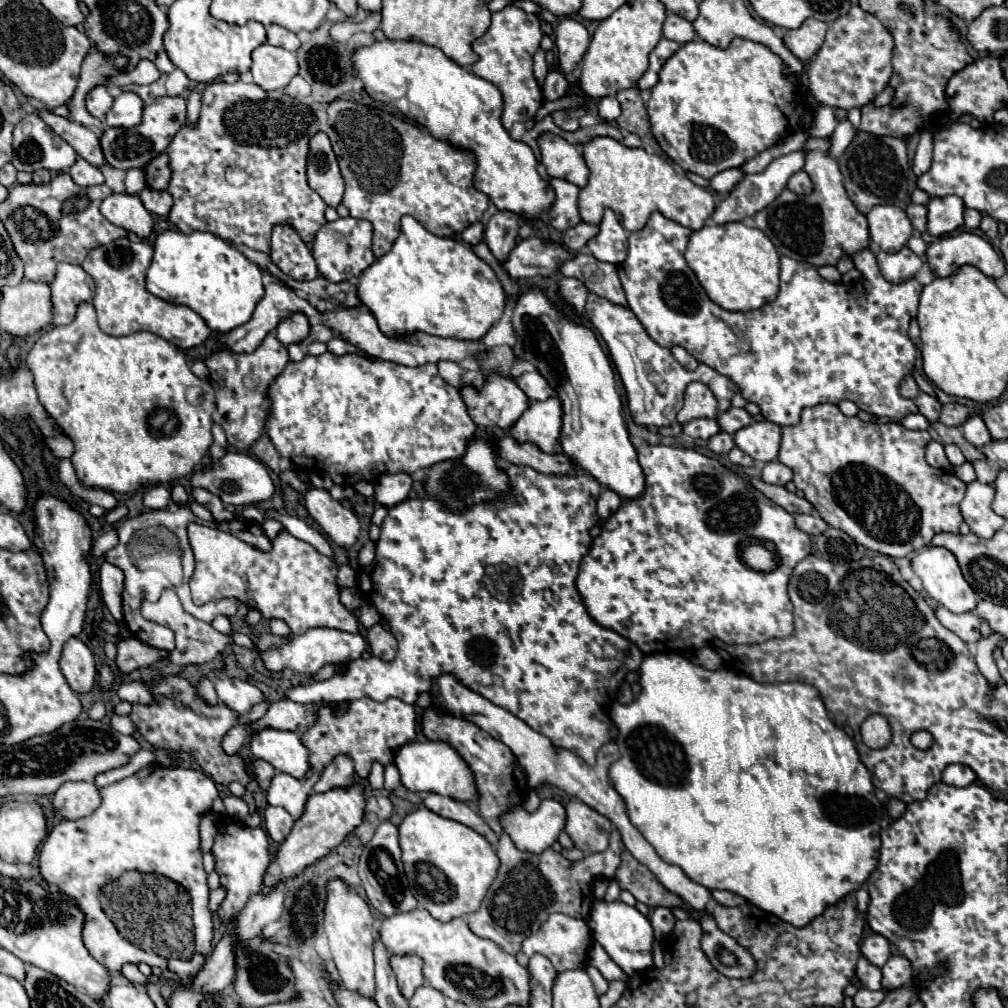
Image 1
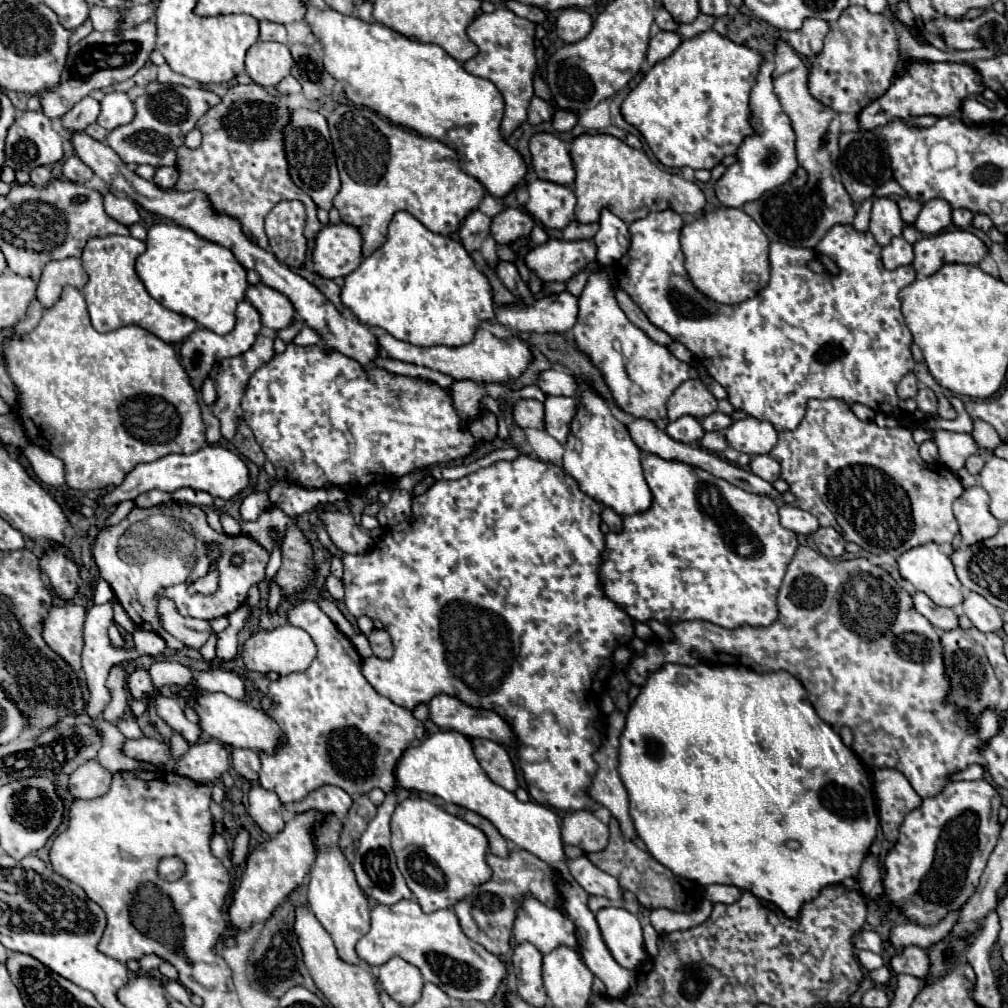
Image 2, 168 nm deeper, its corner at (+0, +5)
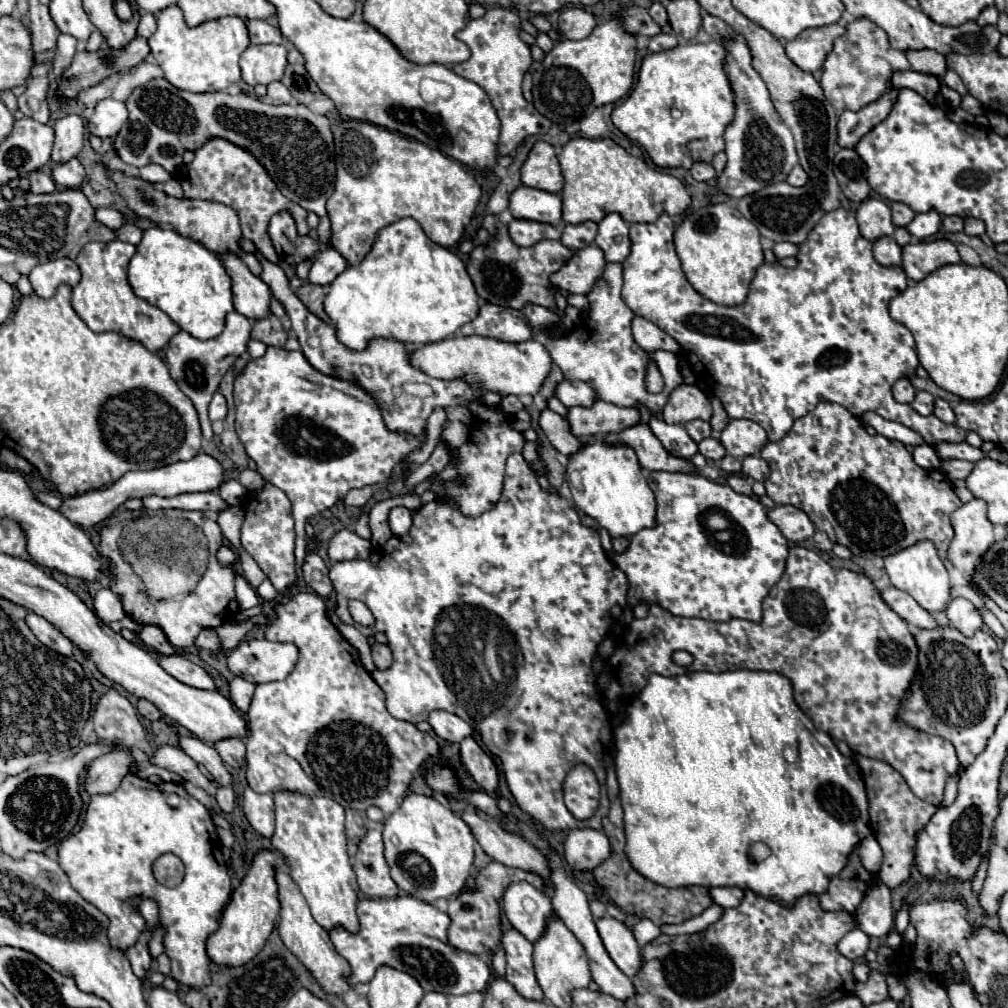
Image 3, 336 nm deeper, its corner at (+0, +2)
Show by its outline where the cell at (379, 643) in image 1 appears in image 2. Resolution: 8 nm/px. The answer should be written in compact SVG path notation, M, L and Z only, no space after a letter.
M372 630L368 640L370 640L374 656L378 656L378 658L392 658L394 648L392 648L390 634L386 630Z

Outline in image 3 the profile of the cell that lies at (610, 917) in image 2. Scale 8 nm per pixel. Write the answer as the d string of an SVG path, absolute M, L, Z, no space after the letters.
M602 917L596 921L596 929L598 929L598 935L610 955L610 959L618 965L618 969L628 975L628 977L634 977L640 969L640 949L638 949L638 943L632 935L632 931L612 919L612 917Z

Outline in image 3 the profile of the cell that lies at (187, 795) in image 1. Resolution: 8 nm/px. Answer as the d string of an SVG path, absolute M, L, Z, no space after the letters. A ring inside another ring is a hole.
M128 775L116 791L92 795L82 829L60 843L58 863L72 887L108 915L112 931L108 939L112 947L126 951L136 943L146 923L126 901L136 895L150 897L158 901L160 923L166 927L164 949L170 957L170 975L186 987L208 981L210 961L206 955L206 939L218 929L232 887L208 809L194 797L188 797L180 783L154 785L136 775ZM162 853L176 853L184 861L186 879L178 887L164 887L152 875L152 863ZM104 869L120 869L110 881L112 897L106 897L106 901Z

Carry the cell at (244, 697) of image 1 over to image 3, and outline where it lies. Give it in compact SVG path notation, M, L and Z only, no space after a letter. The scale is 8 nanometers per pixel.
M158 655L158 663L166 673L170 673L174 679L178 679L184 685L190 685L196 689L216 689L212 677L200 665L184 659L184 657Z

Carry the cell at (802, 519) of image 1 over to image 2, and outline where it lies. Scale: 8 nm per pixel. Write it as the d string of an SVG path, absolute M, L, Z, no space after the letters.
M786 504L778 512L780 512L780 524L788 530L794 530L796 534L814 534L820 528L818 518L806 510Z

